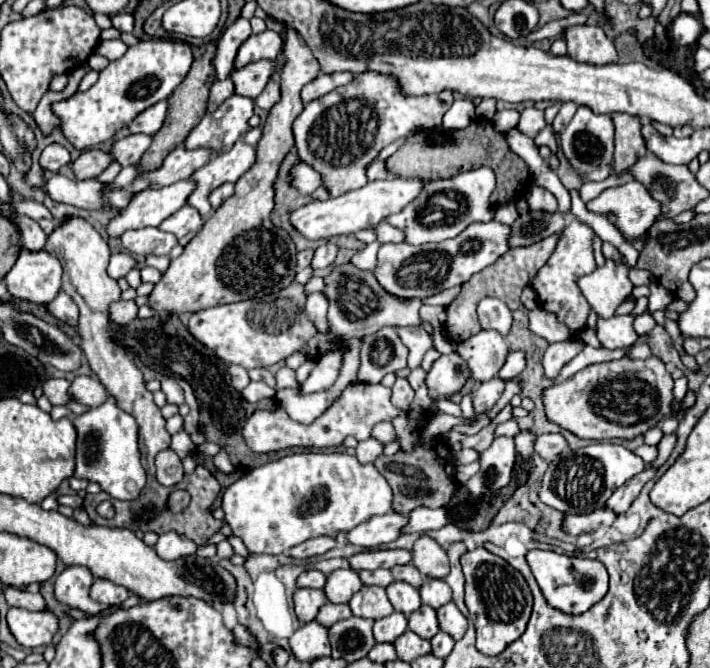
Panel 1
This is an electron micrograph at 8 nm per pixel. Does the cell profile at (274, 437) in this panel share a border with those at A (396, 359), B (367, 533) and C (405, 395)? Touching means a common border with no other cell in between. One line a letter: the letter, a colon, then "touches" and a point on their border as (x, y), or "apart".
A: touches (367, 382)
B: apart
C: touches (393, 404)

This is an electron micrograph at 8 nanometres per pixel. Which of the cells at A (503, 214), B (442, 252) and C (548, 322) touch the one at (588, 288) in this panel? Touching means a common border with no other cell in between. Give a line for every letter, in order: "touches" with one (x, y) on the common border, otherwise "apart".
A: apart
B: apart
C: apart

